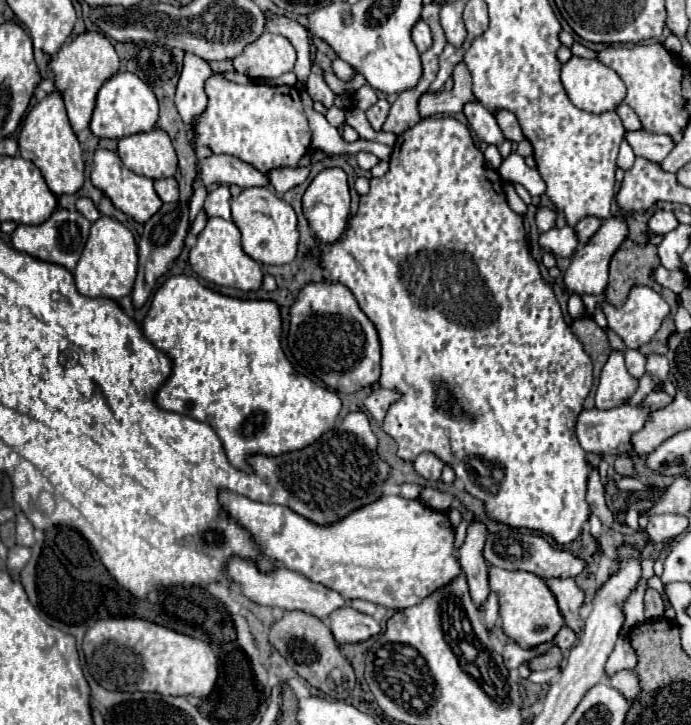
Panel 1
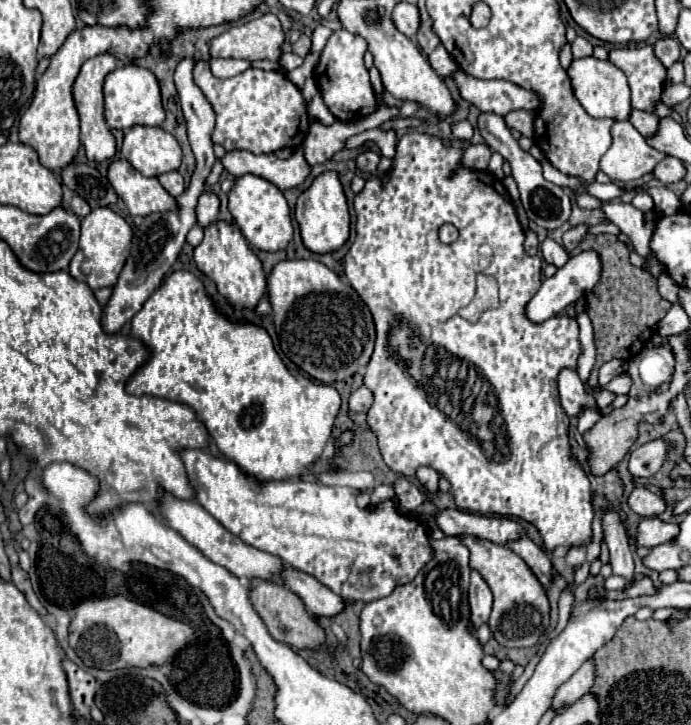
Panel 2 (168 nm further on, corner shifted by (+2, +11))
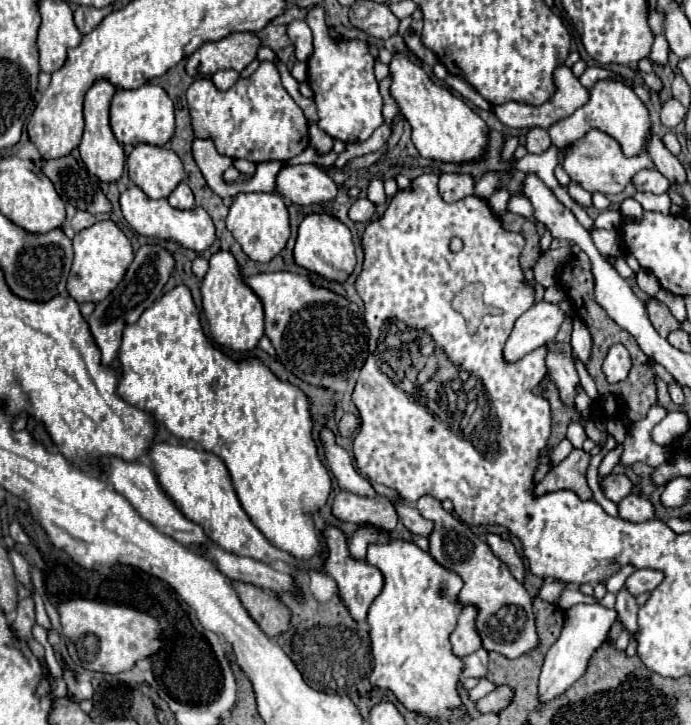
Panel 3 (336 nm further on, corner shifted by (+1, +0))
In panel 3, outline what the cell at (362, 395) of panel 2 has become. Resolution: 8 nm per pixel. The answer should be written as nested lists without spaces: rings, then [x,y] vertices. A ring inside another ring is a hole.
[[[345,414],[345,416],[339,420],[339,424],[337,424],[339,434],[341,434],[343,438],[353,436],[355,430],[357,430],[357,426],[359,426],[359,416],[355,416],[355,414]]]

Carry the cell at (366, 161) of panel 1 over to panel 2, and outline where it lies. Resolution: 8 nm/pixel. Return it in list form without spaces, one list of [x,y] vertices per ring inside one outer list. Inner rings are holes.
[[[366,149],[366,151],[362,151],[362,153],[358,155],[358,159],[356,159],[356,163],[358,163],[358,169],[360,169],[362,173],[368,173],[368,175],[376,173],[378,161],[380,161],[380,153],[376,153],[376,151],[372,151],[372,149]]]

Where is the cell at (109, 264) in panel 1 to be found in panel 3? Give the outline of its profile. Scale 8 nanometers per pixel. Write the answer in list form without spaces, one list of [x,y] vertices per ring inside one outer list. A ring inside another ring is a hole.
[[[111,220],[95,222],[91,228],[77,232],[73,238],[73,252],[75,258],[67,278],[67,294],[79,304],[101,302],[105,296],[109,296],[125,276],[129,264],[133,262],[131,242]]]

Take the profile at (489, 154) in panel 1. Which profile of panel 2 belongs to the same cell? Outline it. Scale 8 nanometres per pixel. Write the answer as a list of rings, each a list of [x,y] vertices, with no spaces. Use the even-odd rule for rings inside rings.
[[[470,145],[466,147],[464,151],[464,157],[462,157],[462,163],[470,169],[486,169],[488,167],[488,161],[490,161],[490,147],[488,145]]]

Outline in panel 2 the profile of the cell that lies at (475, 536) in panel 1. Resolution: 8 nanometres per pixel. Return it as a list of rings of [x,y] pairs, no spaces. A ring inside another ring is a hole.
[[[472,571],[468,599],[470,599],[474,629],[478,629],[482,623],[488,621],[490,611],[492,611],[492,591],[490,591],[490,587],[486,585],[486,581],[482,579],[482,575],[478,571]]]

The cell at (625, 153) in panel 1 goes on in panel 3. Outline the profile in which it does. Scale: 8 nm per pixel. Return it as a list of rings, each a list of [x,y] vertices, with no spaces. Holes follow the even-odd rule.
[[[589,130],[577,142],[559,150],[559,164],[569,174],[569,178],[587,192],[603,192],[603,194],[619,194],[625,186],[629,186],[631,176],[639,170],[653,168],[653,160],[647,152],[635,158],[623,156],[619,142],[601,130]]]

